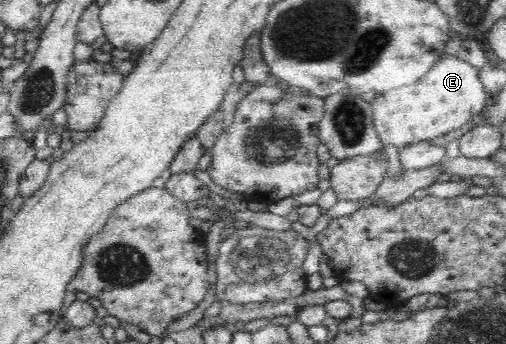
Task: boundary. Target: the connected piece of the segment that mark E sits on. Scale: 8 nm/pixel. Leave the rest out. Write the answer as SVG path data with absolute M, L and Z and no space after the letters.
M445 53L415 84L378 94L370 104L381 142L400 149L461 128L490 102L489 93L479 79L479 68Z

